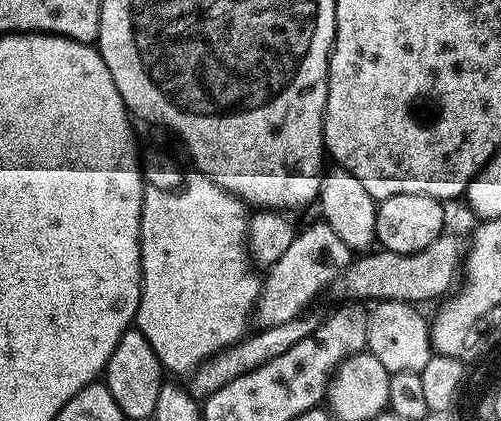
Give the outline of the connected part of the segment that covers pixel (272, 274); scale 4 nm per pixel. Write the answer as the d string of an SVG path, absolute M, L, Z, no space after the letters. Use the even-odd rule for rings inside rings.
M325 222L310 224L295 235L292 246L261 277L262 290L254 305L253 319L259 329L280 326L292 318L303 315L306 308L321 292L325 293L336 277L350 265L352 253L348 246Z

